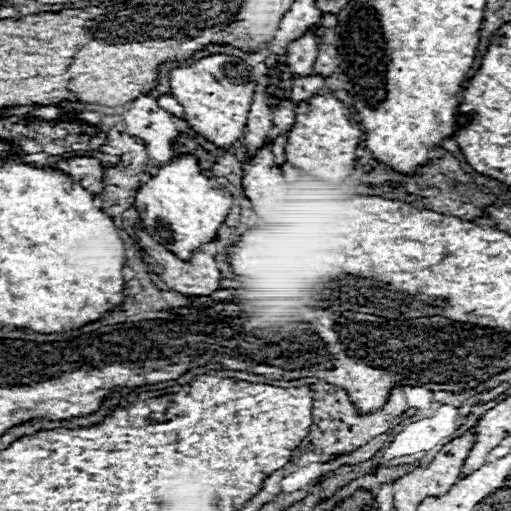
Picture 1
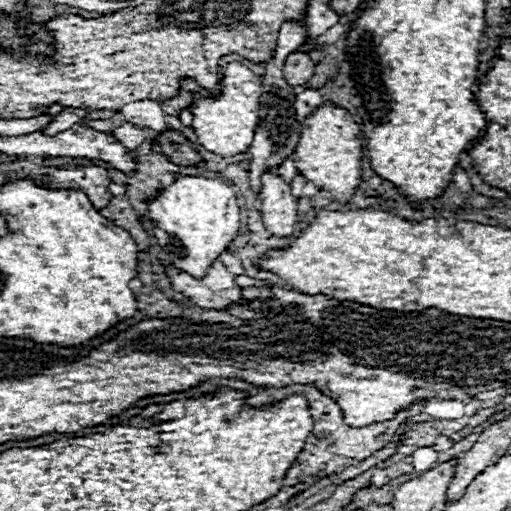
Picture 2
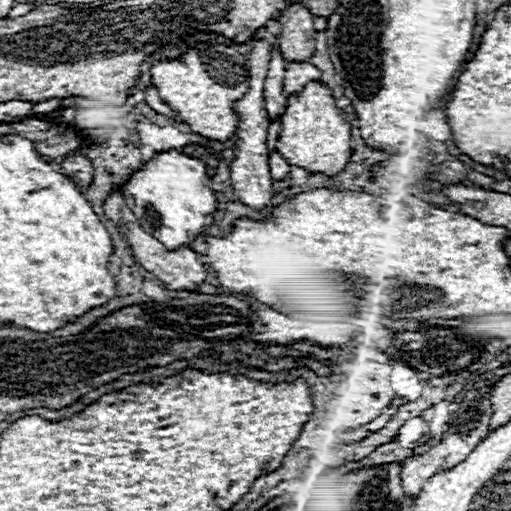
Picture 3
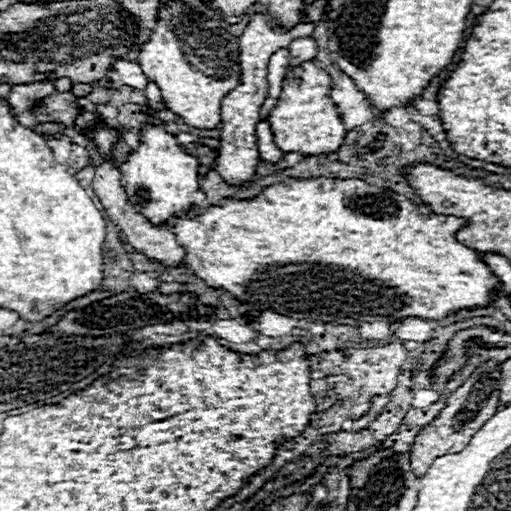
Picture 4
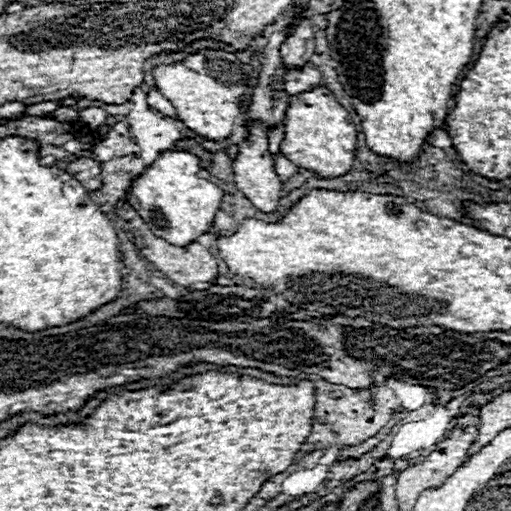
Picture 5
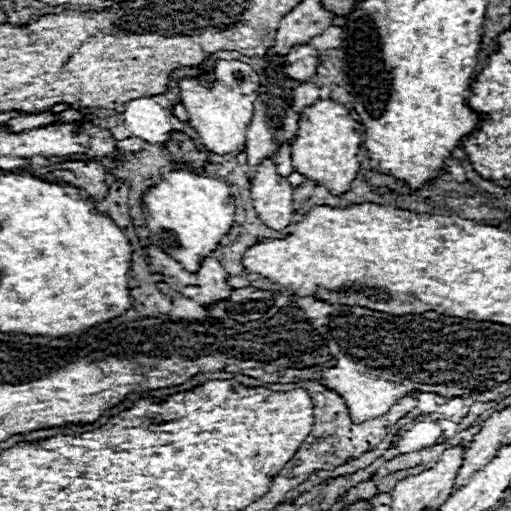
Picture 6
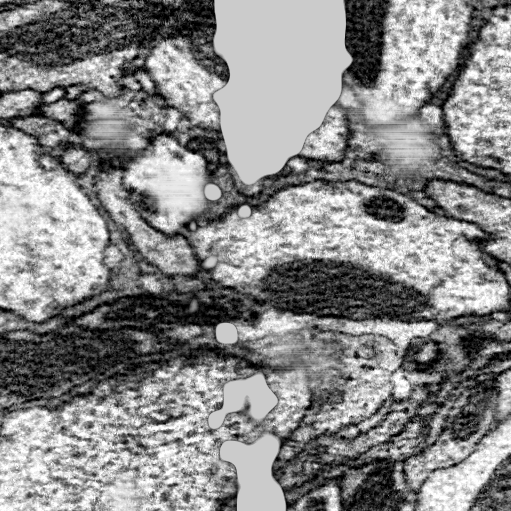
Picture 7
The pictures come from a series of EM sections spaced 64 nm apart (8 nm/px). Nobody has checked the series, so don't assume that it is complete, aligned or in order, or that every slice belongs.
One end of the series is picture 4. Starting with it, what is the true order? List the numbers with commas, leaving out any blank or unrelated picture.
4, 7, 3, 5, 1, 6, 2

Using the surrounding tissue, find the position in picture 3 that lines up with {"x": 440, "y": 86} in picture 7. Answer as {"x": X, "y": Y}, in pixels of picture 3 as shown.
{"x": 438, "y": 80}

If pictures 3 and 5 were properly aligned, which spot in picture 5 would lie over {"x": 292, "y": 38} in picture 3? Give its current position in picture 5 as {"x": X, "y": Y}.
{"x": 289, "y": 36}

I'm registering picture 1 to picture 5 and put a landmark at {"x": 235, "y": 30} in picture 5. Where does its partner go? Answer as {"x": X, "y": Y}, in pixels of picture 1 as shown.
{"x": 241, "y": 26}

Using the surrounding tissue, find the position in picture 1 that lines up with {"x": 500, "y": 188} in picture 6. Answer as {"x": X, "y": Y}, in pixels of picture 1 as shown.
{"x": 500, "y": 188}

